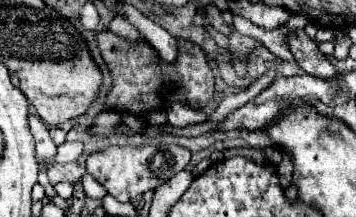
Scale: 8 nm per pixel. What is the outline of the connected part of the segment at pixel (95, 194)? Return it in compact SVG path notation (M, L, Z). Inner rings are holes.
M88 173L82 177L82 185L84 185L86 195L92 197L92 199L102 199L106 195L106 189L96 179L92 179Z

